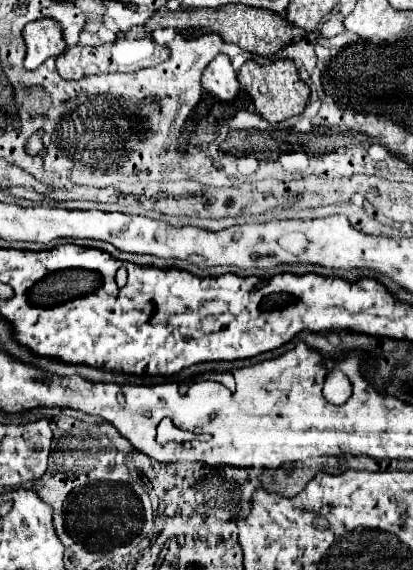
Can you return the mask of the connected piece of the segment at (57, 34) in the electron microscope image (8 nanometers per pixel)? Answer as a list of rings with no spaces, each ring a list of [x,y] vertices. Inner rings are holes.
[[[51,18],[29,22],[23,30],[23,38],[27,44],[27,56],[25,56],[27,70],[35,70],[47,58],[57,58],[67,50],[61,26],[57,20]]]

